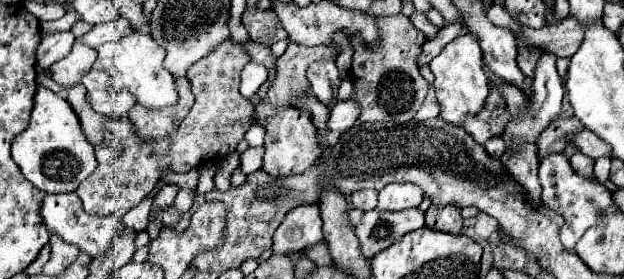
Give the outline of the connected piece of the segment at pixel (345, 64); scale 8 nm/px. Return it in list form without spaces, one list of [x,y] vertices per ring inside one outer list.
[[[335,32],[335,34],[333,34],[333,38],[335,38],[335,42],[337,42],[342,49],[341,54],[337,56],[335,63],[341,78],[345,80],[350,72],[354,50],[350,41],[345,38],[345,35],[342,32]]]

